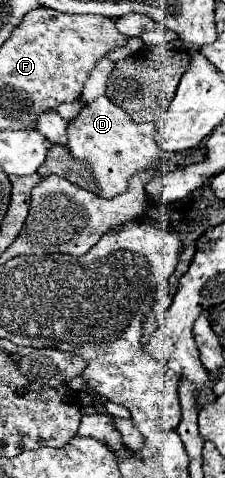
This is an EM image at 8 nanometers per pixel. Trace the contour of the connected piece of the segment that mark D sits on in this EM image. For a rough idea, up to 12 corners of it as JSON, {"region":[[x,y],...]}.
{"region":[[108,97],[68,123],[68,149],[86,161],[98,197],[160,161],[166,155],[154,123],[134,123]]}

